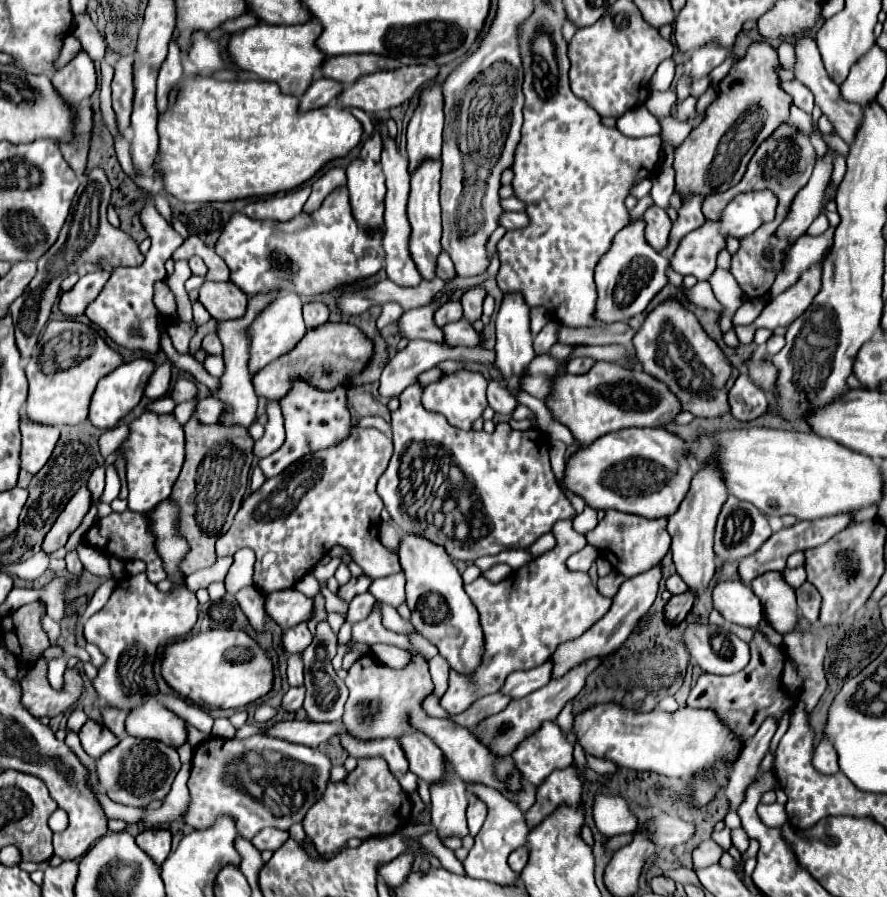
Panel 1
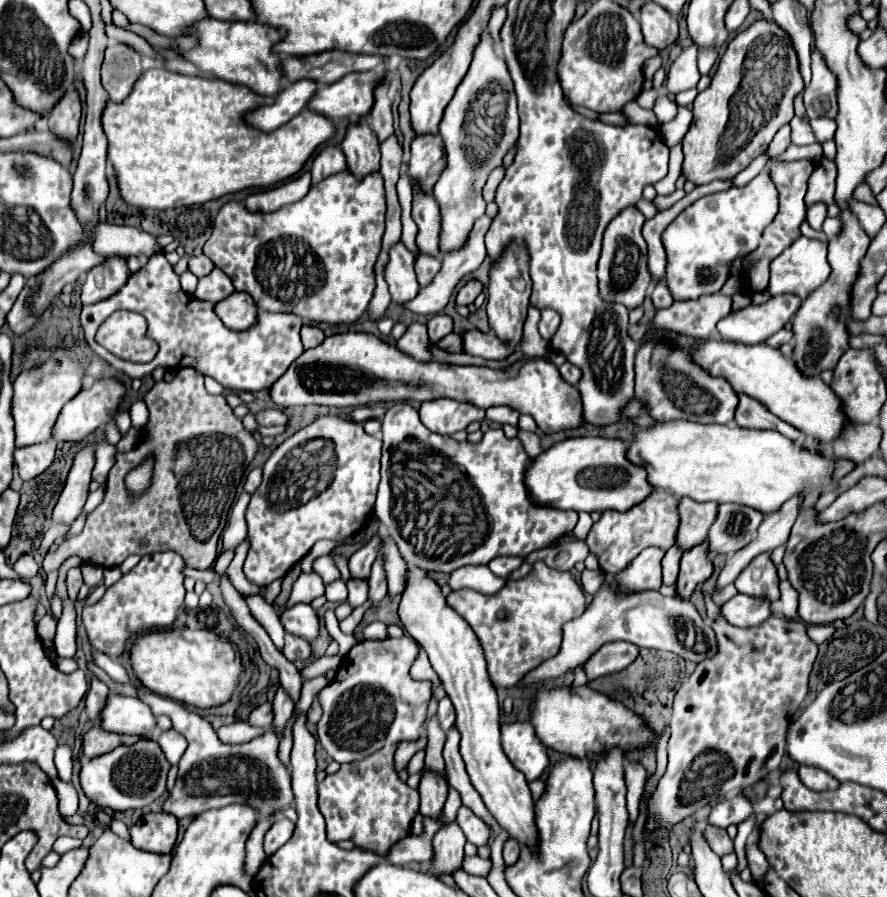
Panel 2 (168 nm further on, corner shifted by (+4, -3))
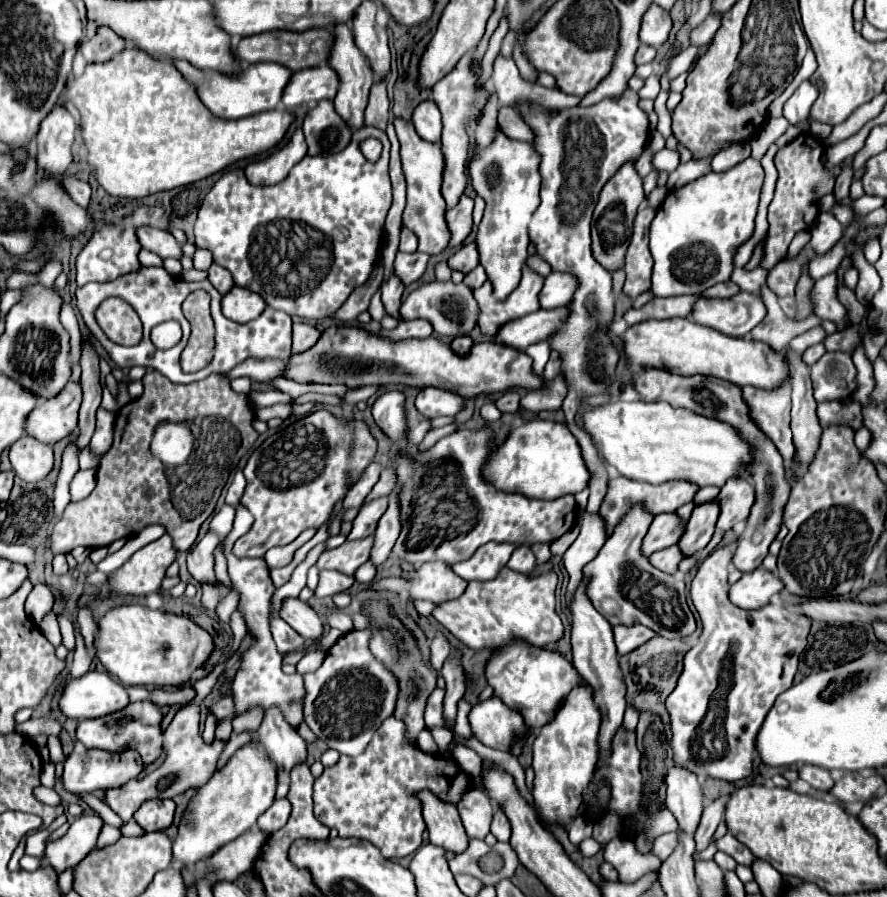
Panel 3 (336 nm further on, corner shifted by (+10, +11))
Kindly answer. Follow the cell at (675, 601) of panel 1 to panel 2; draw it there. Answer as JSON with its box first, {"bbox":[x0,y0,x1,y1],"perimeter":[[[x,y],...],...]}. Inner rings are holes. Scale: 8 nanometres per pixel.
{"bbox":[676,539,712,599],"perimeter":[[[708,539],[688,551],[682,553],[680,559],[680,575],[676,581],[678,595],[684,595],[690,599],[694,587],[702,581],[706,581],[712,575],[712,561],[708,557]]]}

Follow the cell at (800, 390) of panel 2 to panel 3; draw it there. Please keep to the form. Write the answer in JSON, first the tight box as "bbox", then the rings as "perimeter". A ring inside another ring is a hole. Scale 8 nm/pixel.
{"bbox":[624,319,790,389],"perimeter":[[[666,319],[666,321],[644,321],[630,327],[624,333],[624,351],[628,363],[636,367],[662,367],[678,375],[708,375],[730,381],[734,385],[754,385],[758,389],[778,389],[790,377],[786,369],[786,349],[774,351],[768,343],[744,337],[730,337],[716,329],[702,327],[690,319]]]}

